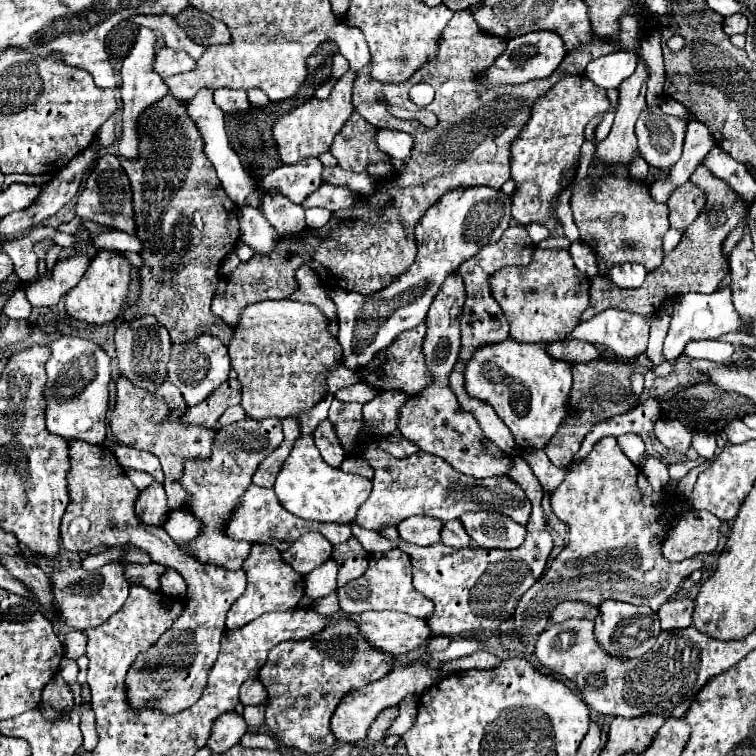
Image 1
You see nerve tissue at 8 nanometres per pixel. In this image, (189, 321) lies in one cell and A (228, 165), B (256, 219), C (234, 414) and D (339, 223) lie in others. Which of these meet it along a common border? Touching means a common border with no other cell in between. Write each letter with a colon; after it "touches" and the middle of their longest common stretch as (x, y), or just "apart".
A: touches (208, 159)
B: touches (238, 223)
C: apart
D: touches (213, 311)

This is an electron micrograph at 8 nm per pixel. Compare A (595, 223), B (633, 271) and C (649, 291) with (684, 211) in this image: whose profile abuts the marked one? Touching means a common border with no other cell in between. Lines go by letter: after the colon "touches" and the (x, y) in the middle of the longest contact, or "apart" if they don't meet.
A: touches (668, 215)
B: apart
C: touches (703, 208)

